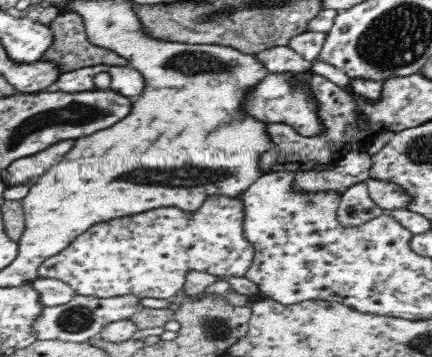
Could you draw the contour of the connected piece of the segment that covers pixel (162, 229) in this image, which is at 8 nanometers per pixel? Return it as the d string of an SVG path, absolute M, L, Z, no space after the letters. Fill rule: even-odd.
M214 194L196 212L162 207L94 224L63 251L44 260L37 268L37 278L56 278L82 296L133 294L141 299L168 300L183 290L189 270L244 277L252 266L254 249L244 237L243 214L241 198Z

